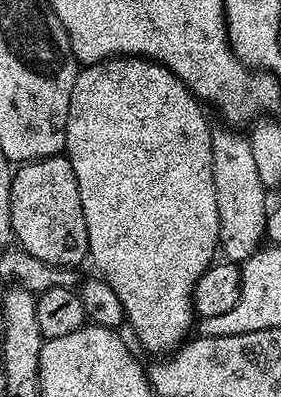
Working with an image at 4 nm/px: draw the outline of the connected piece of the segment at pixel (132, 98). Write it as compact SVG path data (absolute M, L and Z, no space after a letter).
M116 57L116 58L114 58L114 59L105 59L105 60L103 60L103 62L102 62L102 63L92 63L92 64L90 64L90 65L87 65L87 66L84 66L84 67L83 67L83 68L82 68L82 70L80 70L80 72L79 72L79 76L78 76L78 77L77 77L77 81L76 81L76 82L75 82L75 84L74 84L74 85L73 85L73 97L69 97L69 113L70 113L70 114L71 114L71 115L70 115L70 116L69 116L69 118L67 118L67 145L66 145L66 148L65 148L65 157L66 157L66 159L68 159L68 161L69 161L69 162L70 162L70 163L71 163L71 164L72 164L72 165L73 165L73 173L74 173L74 174L75 174L75 176L76 176L76 177L77 177L77 189L78 189L78 190L79 190L79 192L80 192L80 193L81 193L81 207L82 207L82 209L84 209L84 215L85 215L85 226L86 226L86 228L87 228L87 229L88 229L88 249L89 249L89 259L90 259L90 262L92 262L92 261L93 261L93 262L95 262L95 267L96 267L96 269L97 269L97 270L99 270L99 271L96 271L96 272L98 272L98 274L99 274L99 275L100 275L100 276L101 276L101 278L102 278L102 279L103 279L103 280L104 280L104 281L105 281L105 282L107 282L107 283L108 283L108 284L109 284L109 285L110 285L110 286L111 286L111 287L112 287L112 289L113 289L113 290L115 290L115 291L116 291L116 293L117 293L117 297L119 297L119 298L120 298L120 301L121 301L121 305L122 305L122 306L123 306L123 309L124 309L124 313L125 313L125 315L126 315L126 318L125 318L125 323L126 323L126 326L127 326L127 327L129 327L129 326L131 326L131 327L132 327L132 329L133 329L133 330L135 330L135 335L136 335L136 337L137 337L137 338L139 338L139 343L140 343L140 345L141 345L141 346L143 346L143 347L144 347L144 349L145 349L145 350L147 350L147 351L153 351L153 352L155 352L155 353L153 353L153 354L155 354L155 355L163 355L163 354L166 354L166 353L171 353L171 352L174 352L174 351L175 351L175 350L176 350L176 349L178 349L178 348L180 348L180 347L182 347L182 346L183 346L183 344L184 344L184 342L185 342L185 340L186 340L186 339L187 339L187 338L188 338L188 336L190 336L190 335L191 335L191 334L192 334L192 331L193 331L193 324L194 324L194 323L195 323L195 322L196 322L196 319L197 319L197 316L196 316L196 313L195 313L195 309L194 309L194 307L192 307L192 306L191 306L191 298L192 298L192 297L193 297L193 289L194 289L194 288L195 288L195 283L196 283L196 281L197 281L197 280L198 280L198 279L199 279L199 278L200 278L200 277L201 277L201 273L205 273L205 269L206 269L206 268L207 268L207 267L210 267L210 266L211 266L211 264L212 264L212 263L214 263L214 262L216 262L216 259L217 259L217 252L218 252L218 251L219 251L219 250L220 250L220 241L219 241L219 219L218 219L218 209L217 209L217 193L216 193L216 192L215 192L215 186L214 186L214 185L213 185L213 145L212 145L212 144L211 144L211 132L212 132L212 130L213 130L213 127L212 127L212 124L211 124L211 125L209 125L209 124L207 124L207 119L206 119L206 117L205 117L205 116L203 116L203 110L205 110L205 107L204 107L204 104L203 104L203 103L202 103L202 102L200 102L200 100L198 100L198 99L196 99L196 97L195 97L195 95L194 95L194 94L193 94L193 93L192 93L192 92L191 92L191 91L190 91L190 90L189 90L189 88L188 88L188 87L186 87L186 85L185 85L185 84L184 84L184 83L182 83L182 81L181 81L181 80L179 80L179 78L178 78L178 77L177 77L177 76L175 76L175 74L174 74L174 73L173 73L173 72L172 72L172 71L170 71L170 69L169 69L169 68L167 68L167 67L166 67L166 66L165 66L165 65L161 65L161 64L160 64L160 63L156 63L156 62L155 62L155 60L153 60L153 59L141 59L141 58L138 58L138 57Z

